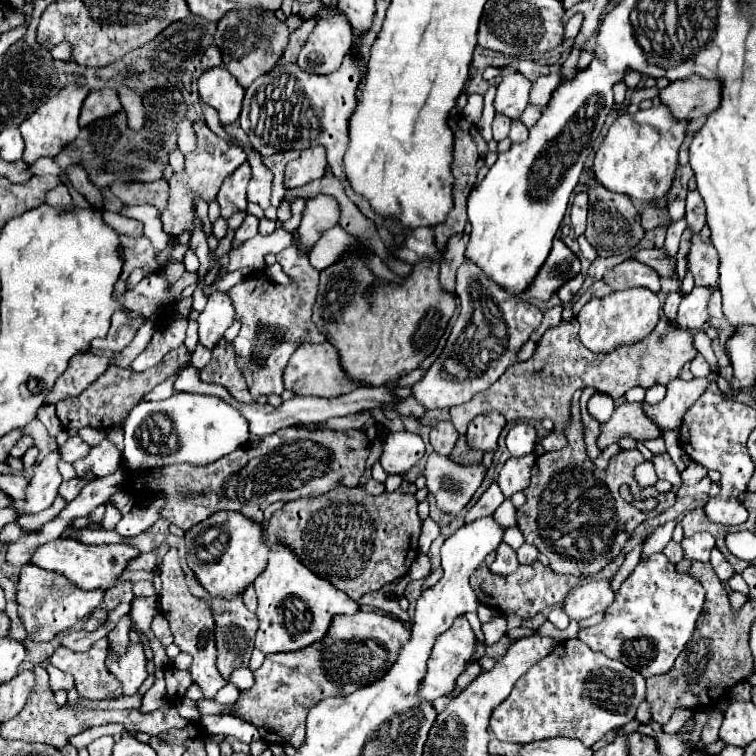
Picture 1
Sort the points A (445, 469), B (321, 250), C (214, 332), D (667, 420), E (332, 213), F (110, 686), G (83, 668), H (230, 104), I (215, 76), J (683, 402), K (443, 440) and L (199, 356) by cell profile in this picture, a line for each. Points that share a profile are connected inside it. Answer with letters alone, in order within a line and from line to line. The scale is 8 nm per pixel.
A
B
C
D J
E
F G
H I
K
L

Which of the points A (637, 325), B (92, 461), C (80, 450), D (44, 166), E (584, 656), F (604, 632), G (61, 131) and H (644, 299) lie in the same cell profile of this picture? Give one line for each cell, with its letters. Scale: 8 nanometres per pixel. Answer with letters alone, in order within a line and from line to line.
A H
B
C
D
E
F
G

